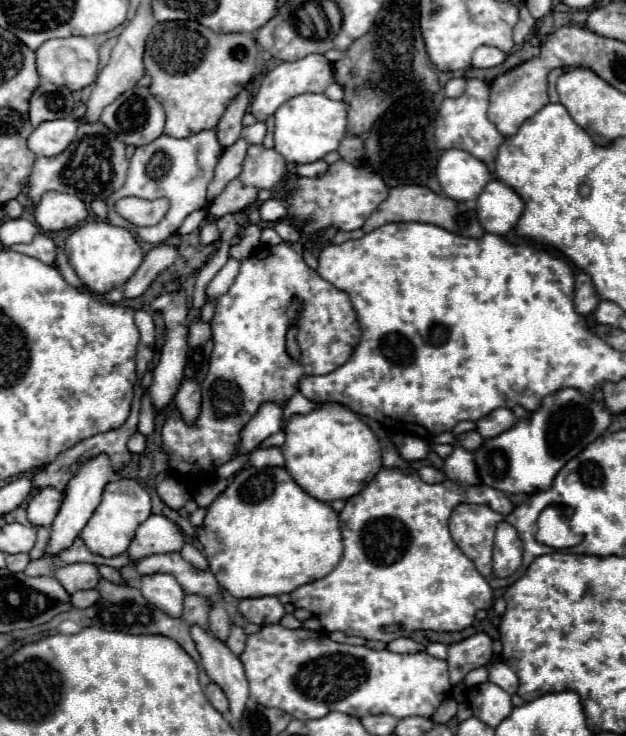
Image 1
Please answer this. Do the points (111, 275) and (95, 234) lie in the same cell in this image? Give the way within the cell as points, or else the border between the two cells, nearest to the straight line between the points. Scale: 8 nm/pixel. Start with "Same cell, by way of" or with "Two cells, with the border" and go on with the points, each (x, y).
Same cell, by way of (106, 268)

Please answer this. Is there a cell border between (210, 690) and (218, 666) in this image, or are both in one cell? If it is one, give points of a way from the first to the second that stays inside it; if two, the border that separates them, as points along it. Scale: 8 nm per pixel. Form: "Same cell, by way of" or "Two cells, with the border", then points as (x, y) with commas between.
Two cells, with the border (211, 681), (215, 682), (225, 692), (226, 698), (229, 702), (229, 714)

